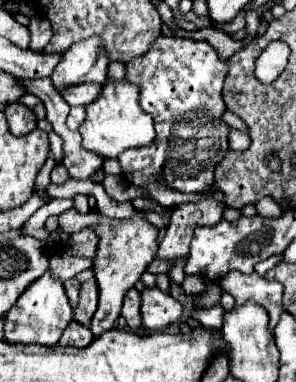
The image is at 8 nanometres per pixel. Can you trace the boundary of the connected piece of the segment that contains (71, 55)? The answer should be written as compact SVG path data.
M89 37L73 43L63 53L51 79L59 91L75 83L103 83L107 79L107 65L109 57L101 37Z

